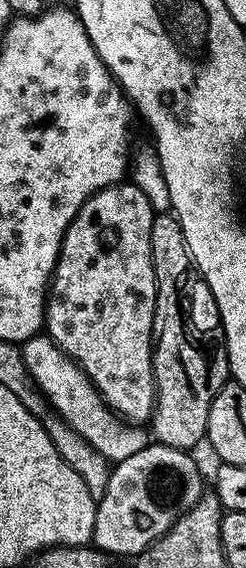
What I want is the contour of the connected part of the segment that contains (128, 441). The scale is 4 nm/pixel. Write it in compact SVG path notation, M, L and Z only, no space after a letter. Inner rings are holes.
M38 334L20 345L21 357L37 384L39 391L45 395L50 408L71 426L99 454L107 458L120 458L139 454L151 443L151 436L144 427L133 422L126 422L113 409L105 405L105 400L91 382L89 375L78 366L77 361L66 354L48 334Z

